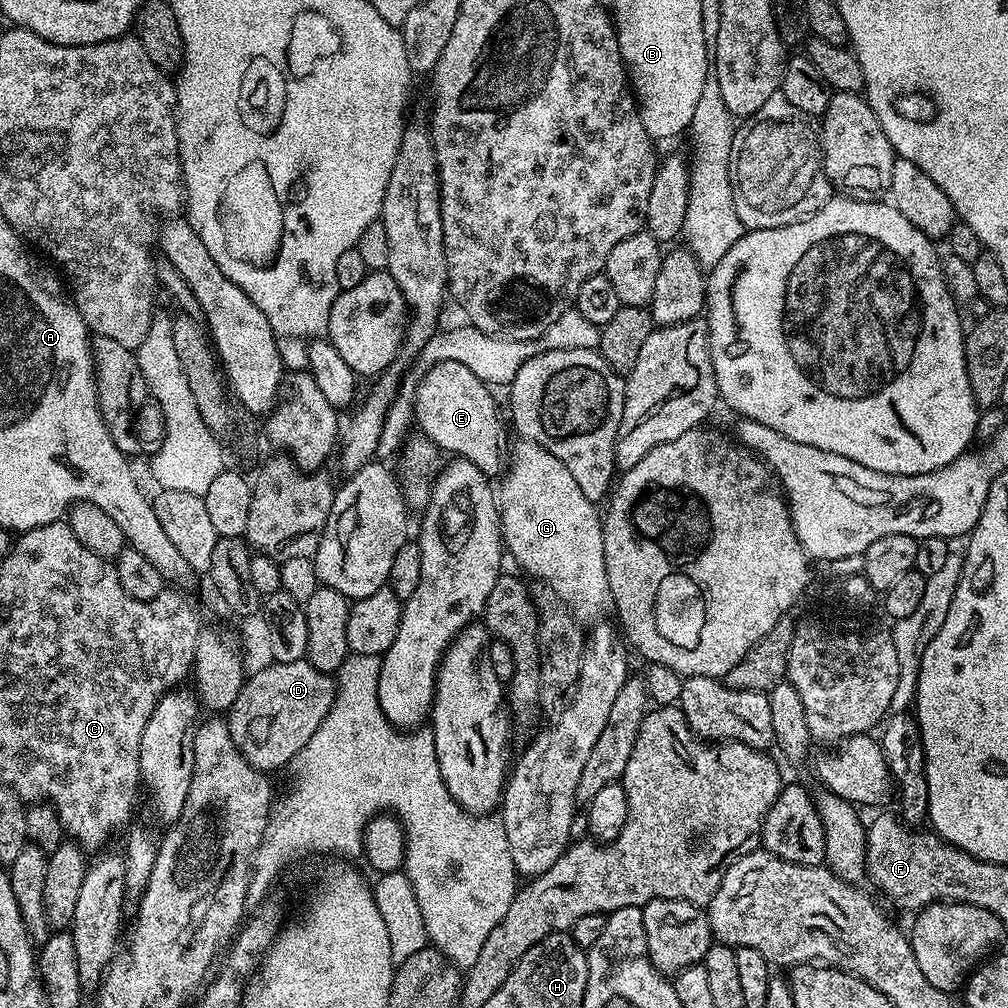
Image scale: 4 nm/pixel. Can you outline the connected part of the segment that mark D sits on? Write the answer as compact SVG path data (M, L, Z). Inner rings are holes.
M308 659L298 662L268 662L265 668L249 675L242 694L226 713L226 723L234 746L260 772L273 774L287 769L290 758L310 742L314 730L322 726L322 718L336 697L336 682L329 673L318 670Z

